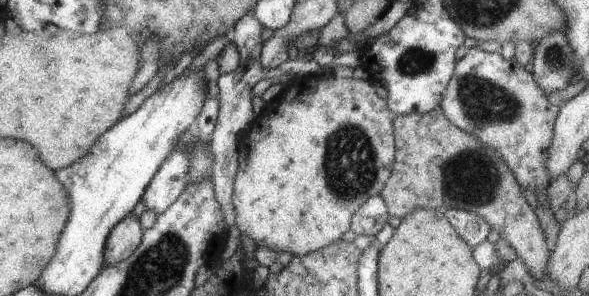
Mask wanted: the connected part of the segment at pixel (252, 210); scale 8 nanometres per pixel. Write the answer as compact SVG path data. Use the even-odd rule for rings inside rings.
M332 73L298 75L288 83L280 93L280 98L270 101L246 128L248 133L248 158L240 163L240 173L233 181L232 201L235 212L235 223L242 235L251 237L258 247L268 247L279 254L292 253L303 256L318 251L331 243L340 240L349 230L354 212L372 196L378 196L392 175L395 160L395 135L393 130L394 112L389 109L387 101L376 94L372 80L358 78L337 78Z

